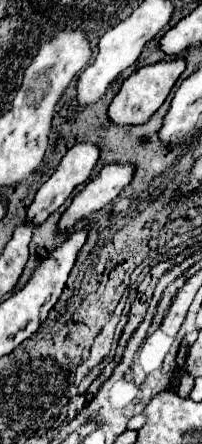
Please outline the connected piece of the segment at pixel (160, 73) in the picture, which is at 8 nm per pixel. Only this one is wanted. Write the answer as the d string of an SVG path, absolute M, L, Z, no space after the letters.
M180 56L176 60L162 60L150 66L140 68L138 72L134 72L120 88L120 92L114 96L110 108L108 108L108 116L114 124L144 124L166 100L166 96L170 94L170 90L174 88L176 80L180 78L180 74L186 68L186 60Z

